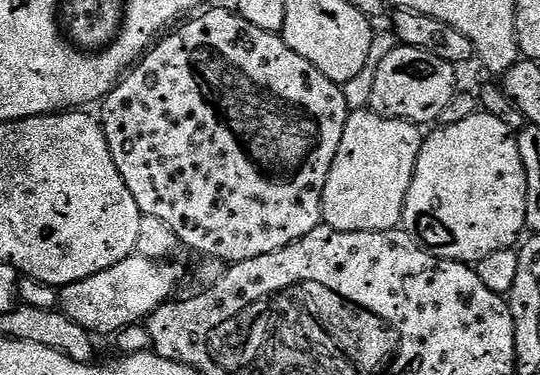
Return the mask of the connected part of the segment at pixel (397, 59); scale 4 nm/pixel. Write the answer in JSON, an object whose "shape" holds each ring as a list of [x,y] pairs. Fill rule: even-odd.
{"shape":[[[400,45],[390,46],[387,57],[379,61],[375,73],[375,85],[371,85],[368,110],[388,119],[406,119],[408,123],[436,124],[443,109],[447,109],[451,97],[457,94],[456,66],[427,53],[423,49],[411,49]]]}

